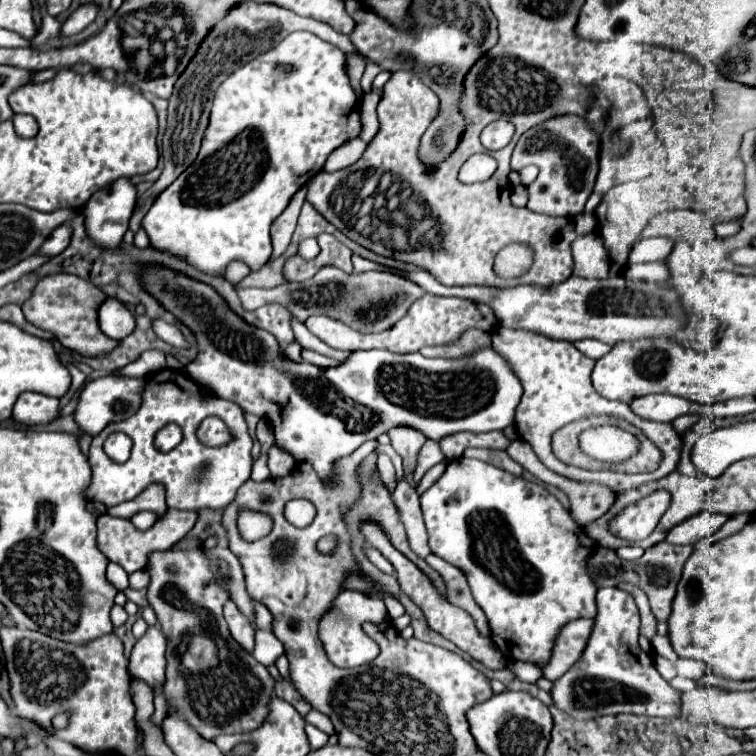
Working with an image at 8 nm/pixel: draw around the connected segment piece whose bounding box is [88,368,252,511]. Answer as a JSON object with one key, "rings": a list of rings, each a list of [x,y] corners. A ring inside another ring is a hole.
{"rings":[[[165,368],[148,379],[148,389],[144,389],[144,405],[140,407],[136,417],[130,417],[128,421],[116,425],[108,425],[108,429],[104,429],[94,437],[88,455],[88,461],[92,465],[92,485],[88,487],[88,499],[112,507],[122,501],[134,499],[150,483],[164,483],[168,507],[188,509],[188,511],[192,509],[200,511],[204,507],[224,509],[228,507],[228,501],[232,501],[232,497],[236,495],[238,487],[250,479],[252,473],[250,449],[252,449],[252,439],[248,435],[242,409],[236,403],[220,399],[216,395],[204,399],[202,389],[192,379],[188,379],[184,373]],[[208,415],[216,415],[224,419],[224,423],[228,423],[228,431],[232,437],[228,445],[208,447],[198,441],[196,429],[200,421]],[[168,423],[180,425],[184,439],[180,445],[176,445],[170,451],[170,455],[164,455],[154,449],[154,435],[158,429],[162,429]],[[114,431],[126,433],[134,443],[130,459],[122,465],[114,463],[108,455],[104,455],[104,441]],[[204,461],[212,461],[212,465],[208,465],[210,469],[208,473],[200,469]]]}

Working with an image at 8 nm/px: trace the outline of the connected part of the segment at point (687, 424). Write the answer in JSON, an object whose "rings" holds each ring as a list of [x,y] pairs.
{"rings":[[[684,415],[684,417],[678,417],[678,419],[674,421],[674,427],[676,427],[676,431],[682,435],[682,433],[686,433],[694,423],[698,423],[698,419],[700,419],[700,415]]]}

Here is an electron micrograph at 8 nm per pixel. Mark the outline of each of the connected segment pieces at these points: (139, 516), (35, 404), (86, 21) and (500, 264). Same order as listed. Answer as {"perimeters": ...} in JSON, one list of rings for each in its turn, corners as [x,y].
{"perimeters":[[[[138,511],[138,513],[134,513],[134,515],[130,517],[130,521],[132,521],[138,529],[148,529],[148,527],[152,527],[152,525],[156,523],[156,519],[158,519],[158,515],[156,515],[154,511]]],[[[22,393],[14,405],[12,419],[28,427],[48,425],[56,419],[56,401],[58,399],[44,397],[40,393]]],[[[84,5],[84,7],[76,9],[68,17],[68,21],[62,25],[60,37],[72,37],[72,35],[80,33],[82,29],[86,29],[96,19],[96,13],[98,13],[98,7],[96,5]]],[[[510,243],[494,259],[494,273],[498,277],[510,279],[524,275],[532,265],[534,251],[528,243]]]]}

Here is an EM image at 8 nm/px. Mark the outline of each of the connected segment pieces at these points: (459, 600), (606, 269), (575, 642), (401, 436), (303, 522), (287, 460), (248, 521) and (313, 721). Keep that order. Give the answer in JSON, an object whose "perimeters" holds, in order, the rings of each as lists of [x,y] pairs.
{"perimeters":[[[[426,557],[424,561],[428,561],[428,565],[432,569],[436,569],[442,579],[444,579],[444,585],[446,585],[446,601],[464,609],[472,619],[474,619],[474,625],[478,629],[478,633],[482,635],[490,635],[488,631],[488,623],[486,623],[486,617],[482,613],[482,609],[476,605],[476,601],[472,599],[472,593],[470,593],[470,587],[466,583],[466,577],[462,571],[458,571],[454,565],[448,565],[444,559],[440,557]]],[[[598,233],[579,236],[572,243],[572,255],[574,255],[572,275],[576,277],[606,279],[606,277],[622,275],[622,267],[616,265],[616,261],[612,261]]],[[[580,619],[568,623],[562,631],[560,637],[556,639],[556,649],[552,649],[552,661],[544,665],[544,677],[550,681],[560,679],[584,653],[588,637],[592,633],[594,619]]],[[[392,429],[392,433],[388,433],[392,439],[392,447],[396,449],[396,453],[403,459],[406,471],[412,471],[416,465],[416,457],[426,437],[416,433],[414,429]]],[[[306,499],[289,501],[284,510],[284,515],[296,527],[308,527],[314,519],[314,505]]],[[[273,444],[268,451],[268,465],[272,473],[271,478],[286,477],[288,473],[292,473],[296,461],[286,449],[280,449],[278,445]]],[[[240,513],[238,525],[240,525],[240,533],[244,533],[248,541],[254,541],[264,537],[264,533],[272,529],[272,519],[262,513]]],[[[312,709],[304,719],[306,719],[306,723],[310,723],[310,725],[314,725],[314,727],[322,729],[322,731],[324,731],[324,733],[328,733],[328,735],[332,735],[332,733],[334,733],[334,727],[332,727],[330,717],[328,717],[328,715],[324,715],[324,713],[320,713],[320,711],[316,711],[316,709]]]]}

